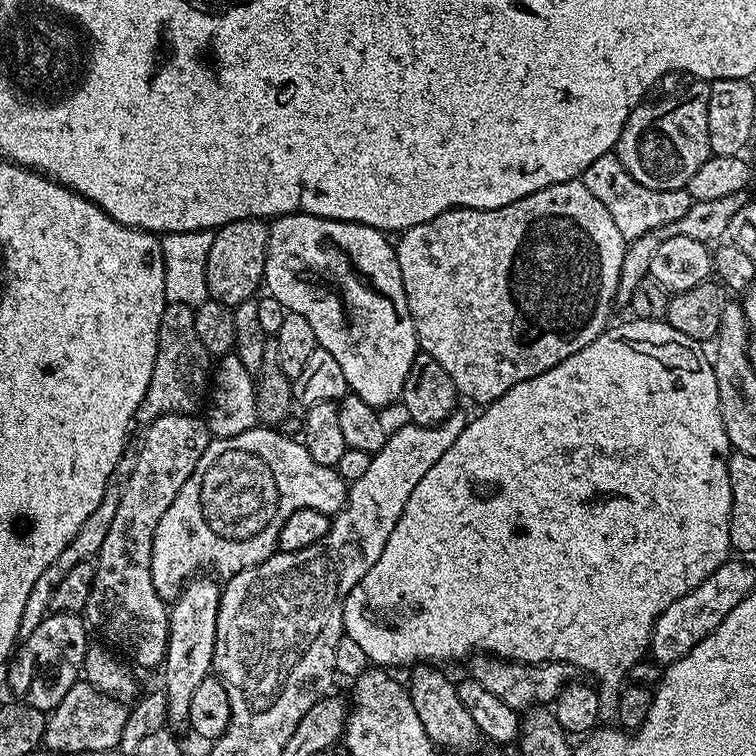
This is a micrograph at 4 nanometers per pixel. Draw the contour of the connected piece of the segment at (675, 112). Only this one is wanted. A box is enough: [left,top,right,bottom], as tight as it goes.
[614,79,710,190]

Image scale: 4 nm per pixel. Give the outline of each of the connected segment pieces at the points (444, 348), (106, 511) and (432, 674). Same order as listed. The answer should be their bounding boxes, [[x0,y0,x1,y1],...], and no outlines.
[[394,179,626,406],[21,458,135,637],[406,662,482,752]]

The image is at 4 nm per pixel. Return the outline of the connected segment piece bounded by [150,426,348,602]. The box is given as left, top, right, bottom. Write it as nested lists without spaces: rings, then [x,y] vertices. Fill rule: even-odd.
[[[257,426],[234,437],[214,438],[206,446],[206,454],[202,454],[198,466],[194,466],[194,474],[186,478],[186,486],[178,490],[174,502],[170,502],[170,510],[162,514],[162,522],[158,522],[158,530],[154,530],[150,578],[154,578],[158,598],[166,602],[175,600],[185,584],[205,570],[227,578],[250,566],[258,566],[258,562],[266,562],[266,558],[277,551],[278,534],[294,510],[313,508],[335,514],[343,508],[348,500],[348,484],[335,467],[327,468],[314,462],[299,439],[291,440],[276,431],[280,430]]]

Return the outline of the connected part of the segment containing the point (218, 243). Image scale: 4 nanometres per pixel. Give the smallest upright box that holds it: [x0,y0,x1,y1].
[206,218,268,306]

